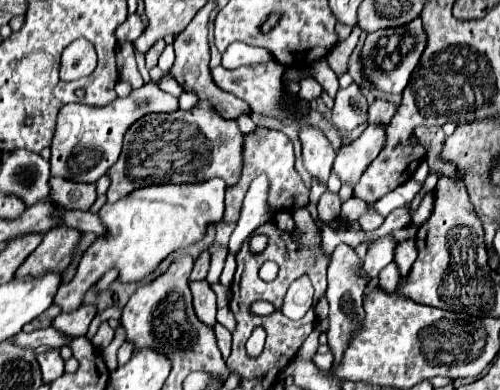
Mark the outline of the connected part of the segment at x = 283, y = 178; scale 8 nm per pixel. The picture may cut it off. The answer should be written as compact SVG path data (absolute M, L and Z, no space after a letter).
M257 128L257 132L253 136L245 136L245 166L243 166L243 174L237 186L227 188L225 194L225 222L237 222L239 220L239 210L241 210L241 202L245 198L245 192L251 184L251 180L259 174L267 174L269 182L271 182L271 190L269 190L269 206L273 212L295 212L299 208L305 208L309 202L309 190L303 186L301 176L295 170L295 156L293 156L293 146L289 142L289 138L283 132L271 132L265 128Z

